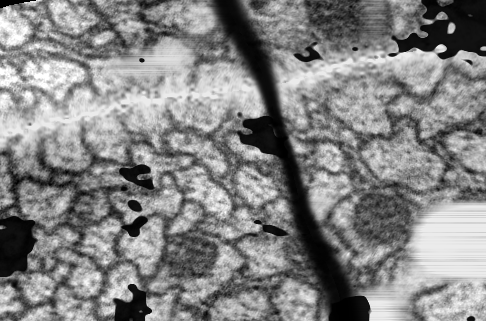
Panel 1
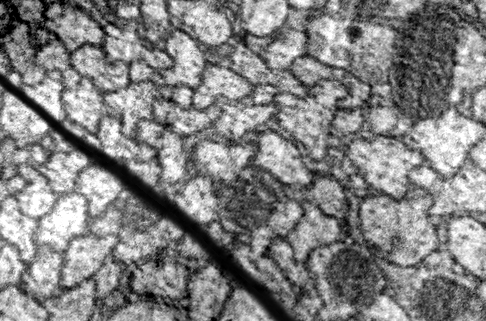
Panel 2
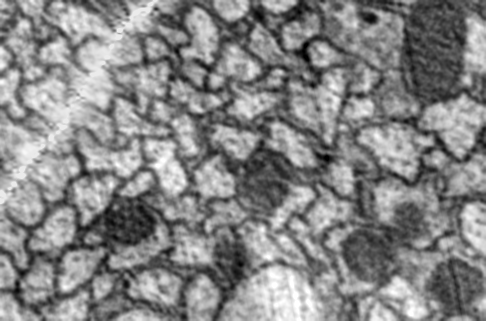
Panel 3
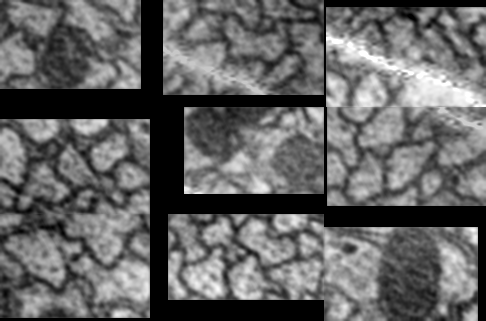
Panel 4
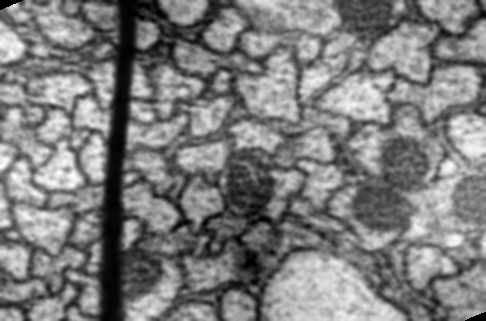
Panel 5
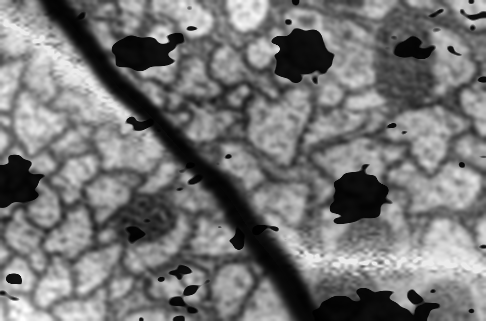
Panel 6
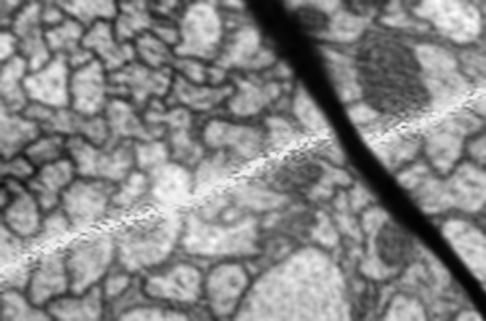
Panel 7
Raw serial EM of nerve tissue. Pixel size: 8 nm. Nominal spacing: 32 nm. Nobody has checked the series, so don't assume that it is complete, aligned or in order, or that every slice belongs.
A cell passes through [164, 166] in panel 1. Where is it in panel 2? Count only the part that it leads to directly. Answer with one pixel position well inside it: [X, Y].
[114, 145]

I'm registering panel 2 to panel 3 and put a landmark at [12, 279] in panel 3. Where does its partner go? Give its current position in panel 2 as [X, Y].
[16, 273]

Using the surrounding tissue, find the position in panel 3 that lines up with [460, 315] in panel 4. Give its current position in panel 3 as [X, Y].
[483, 86]

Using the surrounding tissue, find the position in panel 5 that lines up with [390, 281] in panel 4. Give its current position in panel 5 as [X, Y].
[344, 2]

